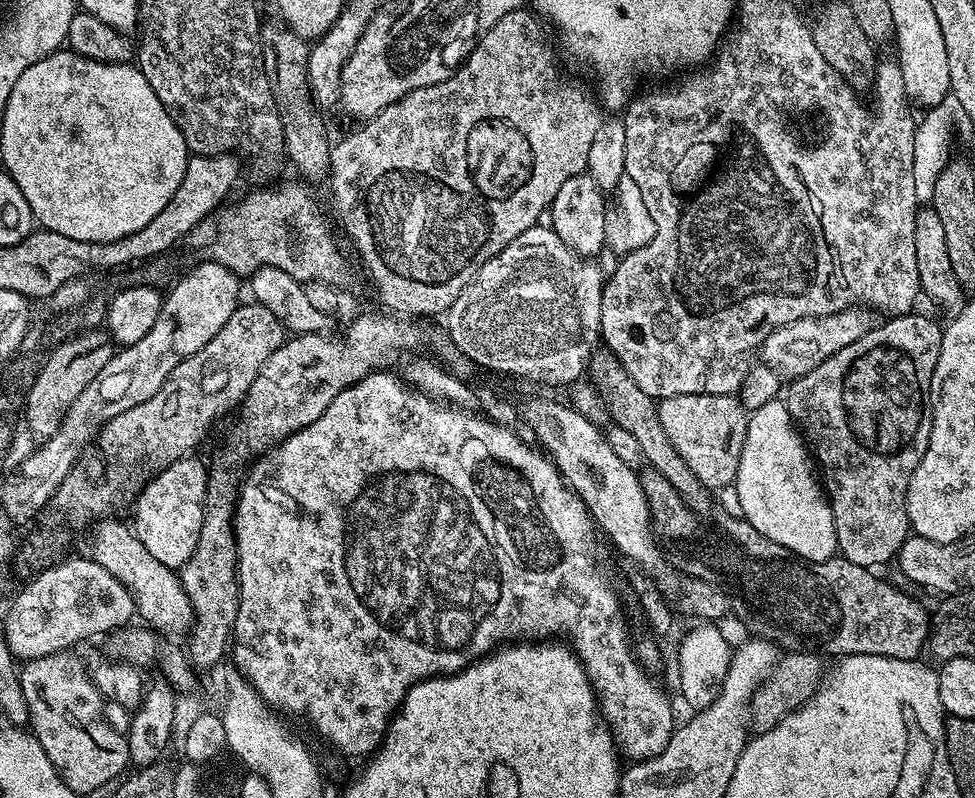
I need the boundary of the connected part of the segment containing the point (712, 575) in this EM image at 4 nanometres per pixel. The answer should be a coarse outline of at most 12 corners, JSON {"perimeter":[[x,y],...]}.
{"perimeter":[[640,476],[669,565],[745,600],[784,650],[915,660],[930,612],[843,558],[743,518],[700,525]]}

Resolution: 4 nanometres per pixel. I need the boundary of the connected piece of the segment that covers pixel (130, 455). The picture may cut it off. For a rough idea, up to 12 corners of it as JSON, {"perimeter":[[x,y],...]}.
{"perimeter":[[241,303],[154,398],[104,423],[106,454],[170,466],[243,401],[285,339]]}

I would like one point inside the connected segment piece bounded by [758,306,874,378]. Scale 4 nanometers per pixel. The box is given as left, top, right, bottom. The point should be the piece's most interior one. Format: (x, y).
(793, 349)

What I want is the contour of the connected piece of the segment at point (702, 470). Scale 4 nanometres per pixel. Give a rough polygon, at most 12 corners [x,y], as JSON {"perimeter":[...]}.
{"perimeter":[[684,394],[656,417],[710,490],[735,485],[749,413]]}

